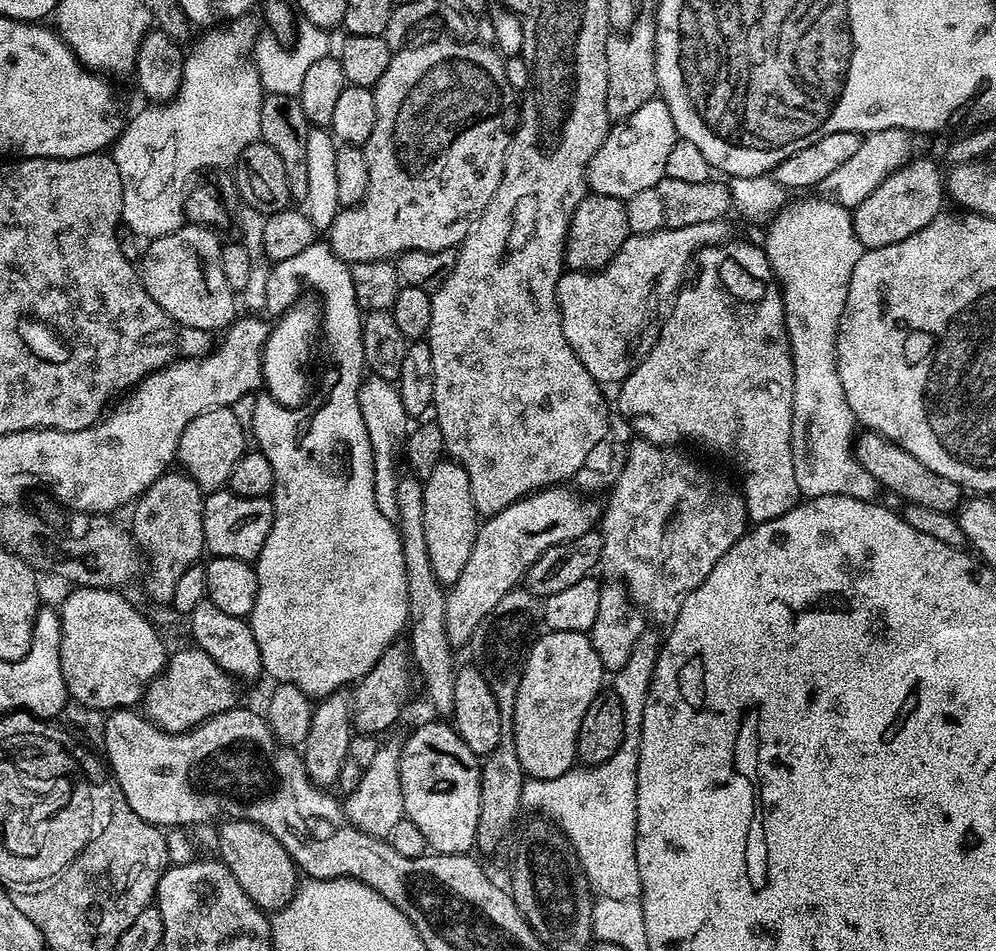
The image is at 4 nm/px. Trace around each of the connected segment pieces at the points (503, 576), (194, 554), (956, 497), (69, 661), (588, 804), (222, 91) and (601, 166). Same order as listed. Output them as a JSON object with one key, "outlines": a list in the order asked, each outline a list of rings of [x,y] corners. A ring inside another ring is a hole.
{"outlines":[[[[572,486],[542,488],[530,496],[523,496],[518,502],[506,506],[498,514],[487,517],[477,527],[474,546],[462,574],[458,574],[455,584],[447,589],[446,634],[454,646],[471,645],[478,622],[506,598],[506,594],[517,587],[516,584],[527,577],[530,566],[550,546],[565,544],[582,534],[593,531],[602,515],[601,505],[584,500]]],[[[169,470],[134,501],[130,531],[144,554],[146,575],[142,585],[153,600],[153,605],[171,605],[174,589],[182,574],[186,574],[186,570],[190,570],[190,566],[201,559],[200,555],[205,555],[202,530],[204,497],[205,493],[201,492],[187,472]]],[[[861,431],[854,440],[856,460],[870,474],[874,474],[877,485],[896,496],[901,496],[901,501],[918,506],[926,506],[926,510],[942,510],[943,512],[955,513],[962,503],[962,489],[958,482],[950,482],[950,478],[942,478],[942,474],[930,470],[930,466],[922,466],[914,454],[906,454],[897,444],[891,444],[885,436],[879,436],[877,432]]],[[[114,588],[71,589],[73,592],[58,604],[60,625],[62,626],[62,678],[68,687],[68,695],[85,710],[97,708],[101,714],[113,710],[128,710],[139,705],[144,699],[149,684],[159,676],[170,655],[164,649],[161,629],[151,619],[148,620],[127,600],[123,591]]],[[[646,630],[642,638],[634,646],[634,654],[630,654],[630,662],[622,666],[618,680],[619,691],[626,694],[625,736],[618,746],[617,752],[606,762],[596,767],[573,766],[566,774],[549,780],[525,779],[520,803],[525,809],[541,808],[543,815],[564,833],[564,837],[572,843],[576,851],[588,887],[597,897],[626,898],[635,900],[640,895],[640,878],[638,876],[638,858],[636,857],[636,775],[638,774],[638,750],[640,749],[640,727],[642,726],[642,710],[648,701],[648,682],[654,674],[656,654],[662,647],[662,636],[656,630]]],[[[249,14],[241,16],[238,20],[229,20],[223,26],[216,26],[211,29],[212,36],[204,36],[196,45],[193,46],[184,58],[184,77],[178,86],[176,95],[167,102],[152,102],[137,114],[133,120],[129,119],[124,125],[123,132],[116,137],[116,143],[111,145],[110,155],[112,161],[118,166],[118,174],[122,178],[122,214],[120,215],[123,227],[129,232],[155,238],[165,236],[174,230],[184,227],[184,193],[189,187],[191,178],[195,172],[200,172],[203,168],[220,168],[223,164],[235,165],[240,159],[242,150],[247,144],[254,144],[260,140],[260,119],[262,118],[262,102],[266,95],[263,86],[260,84],[259,72],[253,64],[253,48],[256,37],[262,32],[262,24],[259,19],[255,20],[255,15]]],[[[659,98],[646,102],[646,106],[634,110],[628,120],[609,127],[602,146],[598,146],[598,154],[588,163],[589,189],[625,201],[638,194],[638,190],[655,188],[665,177],[666,157],[677,139],[674,118],[670,118],[666,102]]]]}

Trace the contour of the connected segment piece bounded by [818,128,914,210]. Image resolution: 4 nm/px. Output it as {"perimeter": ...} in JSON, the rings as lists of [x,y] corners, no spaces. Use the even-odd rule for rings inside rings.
{"perimeter":[[[887,128],[877,132],[869,132],[863,137],[858,150],[842,166],[838,166],[827,178],[822,178],[818,186],[821,197],[835,200],[837,204],[849,210],[857,208],[873,190],[878,190],[894,170],[898,170],[909,160],[913,159],[913,133],[901,128]]]}

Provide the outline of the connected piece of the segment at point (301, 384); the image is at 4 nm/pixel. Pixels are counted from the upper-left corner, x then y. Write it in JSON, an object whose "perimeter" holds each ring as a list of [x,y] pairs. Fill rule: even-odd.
{"perimeter":[[[305,294],[295,301],[281,316],[269,327],[266,346],[263,348],[263,387],[267,395],[271,397],[276,404],[283,408],[299,408],[303,405],[310,394],[310,384],[308,388],[308,364],[312,352],[312,336],[320,328],[322,320],[322,310],[315,297]]]}

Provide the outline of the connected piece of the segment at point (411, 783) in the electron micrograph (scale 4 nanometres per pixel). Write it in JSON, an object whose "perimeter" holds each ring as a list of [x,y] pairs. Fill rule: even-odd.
{"perimeter":[[[432,718],[429,724],[420,724],[408,736],[408,741],[403,741],[400,750],[400,781],[402,782],[402,806],[404,807],[404,815],[410,821],[414,822],[414,826],[418,826],[418,830],[422,830],[422,838],[426,838],[429,849],[433,853],[441,856],[462,856],[471,853],[476,848],[476,835],[478,834],[478,814],[480,813],[480,765],[481,757],[474,754],[474,750],[470,750],[470,746],[466,746],[466,742],[462,742],[462,738],[456,732],[455,727],[451,723],[443,724],[443,719]]]}

